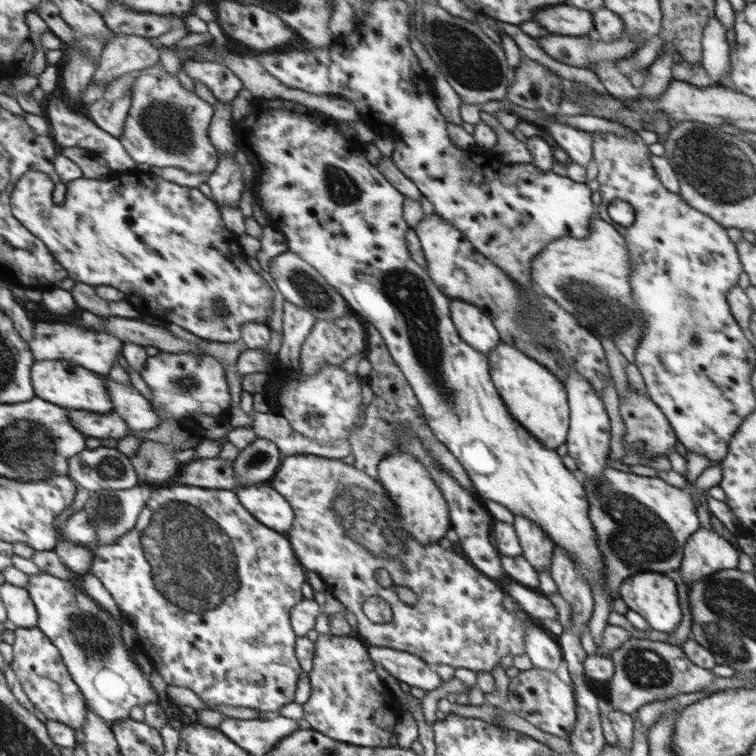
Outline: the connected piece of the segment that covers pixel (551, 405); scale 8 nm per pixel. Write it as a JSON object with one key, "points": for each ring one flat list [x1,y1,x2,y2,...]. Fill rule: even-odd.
{"points":[[499,343,498,347,488,353,487,358,492,383,510,414,533,433,542,445,549,446,550,449,562,446,566,442,566,434,569,434,569,400,566,400,566,390,558,380,557,374,529,354,504,343]]}

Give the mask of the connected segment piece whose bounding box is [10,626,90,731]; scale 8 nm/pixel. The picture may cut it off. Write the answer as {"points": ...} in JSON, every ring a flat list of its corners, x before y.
{"points":[[39,627,16,630,15,659,10,664,30,698,49,720,57,720,75,729,82,729,89,723,89,706,81,686,74,680,66,664,61,648]]}

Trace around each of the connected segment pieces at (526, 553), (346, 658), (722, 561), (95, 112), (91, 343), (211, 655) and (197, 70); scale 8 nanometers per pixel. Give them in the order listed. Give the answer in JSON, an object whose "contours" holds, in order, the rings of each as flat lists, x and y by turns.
{"contours":[[[514,514,513,527,522,547,522,556,540,572,547,568,551,570,553,562,553,548,555,544,540,524,536,524,529,517]],[[328,633,320,634,316,646,315,667,311,672,313,695,310,702,303,705,305,718,312,723,314,729,326,733,326,736,331,736,334,740,372,748,390,746,400,714,400,702,396,702,397,698,392,696,392,692,378,678,374,664,368,658,369,652,366,652,362,642,350,635,334,636]],[[714,527,701,528,685,544,680,570,688,592,692,583,716,571,739,568,740,552,734,543,718,534]],[[134,74,116,79,104,98,87,106,89,118,114,136,122,138,133,106,133,88,138,79,139,76]],[[40,322,36,326,36,334,32,340,31,349,38,356,38,360,72,360,80,366,86,366,94,372,102,372,102,374,110,374,116,360,120,358,120,352,124,348,124,342,118,336,110,336,110,334,98,334,98,332,90,332,86,328,80,326,72,326,72,324,50,324,50,322]],[[178,484,158,487,148,501,137,526,116,544,99,546,94,553,95,561,91,573,98,576,112,592,117,601,117,612,123,613,132,622,138,634,138,642,144,646,146,655,168,684,192,689,208,708,219,711,220,706,244,706,263,712,274,712,296,702,299,682,305,670,297,653,300,636,293,627,293,608,305,600,304,584,309,582,308,570,294,550,290,537,258,520,258,517,246,508,237,490]],[[190,58,183,62,185,72,194,80,207,85,219,101,232,103,245,89,245,81,221,61,200,61]]]}

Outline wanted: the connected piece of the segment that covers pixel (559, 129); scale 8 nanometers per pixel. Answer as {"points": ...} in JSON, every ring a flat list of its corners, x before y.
{"points":[[551,122,546,124,543,128,548,129,552,138,556,141,555,143,559,146,560,149,564,149,566,154,572,158,573,162,580,164,582,166,588,166,590,160,593,159,593,146,592,146,592,137,590,132,584,132,573,126,568,126,567,124,560,124,556,122]]}

